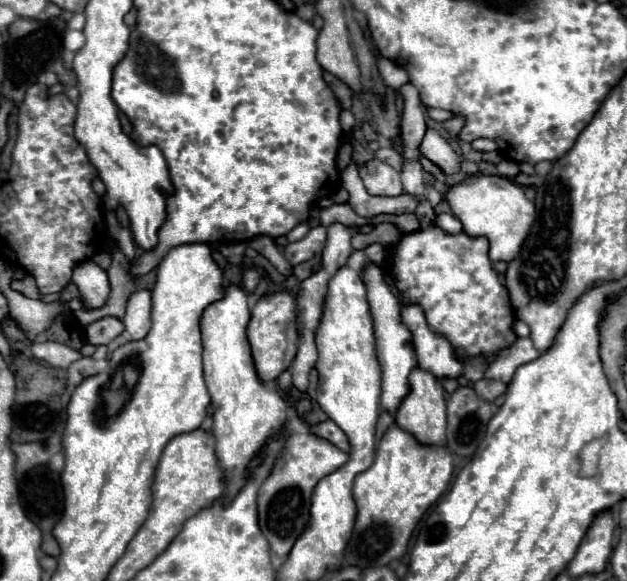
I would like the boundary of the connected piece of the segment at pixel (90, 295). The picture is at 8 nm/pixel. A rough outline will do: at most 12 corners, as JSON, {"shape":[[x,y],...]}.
{"shape":[[93,261],[77,265],[73,283],[85,309],[105,305],[111,287]]}

